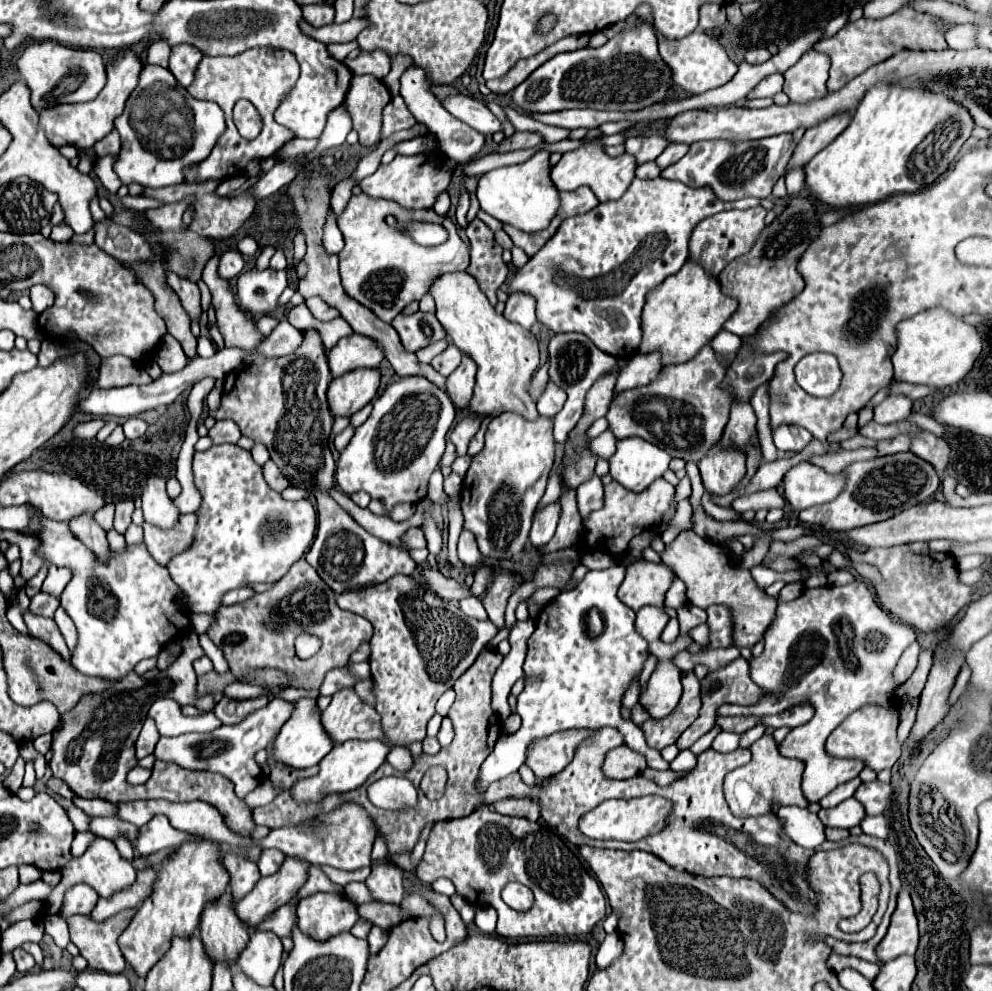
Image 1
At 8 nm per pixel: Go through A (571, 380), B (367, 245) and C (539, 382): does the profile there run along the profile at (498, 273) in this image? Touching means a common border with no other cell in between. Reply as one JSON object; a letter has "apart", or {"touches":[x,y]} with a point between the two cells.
{"A":"apart","B":{"touches":[469,256]},"C":"apart"}

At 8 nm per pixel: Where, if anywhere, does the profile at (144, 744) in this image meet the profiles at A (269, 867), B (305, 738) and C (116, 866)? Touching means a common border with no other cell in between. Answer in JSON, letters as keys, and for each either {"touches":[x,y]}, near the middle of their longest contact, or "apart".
{"A":"apart","B":"apart","C":"apart"}

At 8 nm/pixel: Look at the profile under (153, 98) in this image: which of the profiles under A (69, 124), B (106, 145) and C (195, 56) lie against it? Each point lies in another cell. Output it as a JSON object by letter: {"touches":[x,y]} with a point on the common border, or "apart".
{"A":{"touches":[129,95]},"B":{"touches":[119,140]},"C":{"touches":[176,79]}}

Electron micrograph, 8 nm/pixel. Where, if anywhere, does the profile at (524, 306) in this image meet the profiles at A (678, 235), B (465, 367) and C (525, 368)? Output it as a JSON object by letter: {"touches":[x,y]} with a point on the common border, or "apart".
{"A":{"touches":[532,297]},"B":"apart","C":{"touches":[514,322]}}

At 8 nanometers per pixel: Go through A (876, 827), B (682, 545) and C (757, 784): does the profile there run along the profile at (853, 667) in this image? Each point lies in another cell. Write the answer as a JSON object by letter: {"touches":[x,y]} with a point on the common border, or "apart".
{"A":"apart","B":{"touches":[775,613]},"C":{"touches":[802,772]}}

